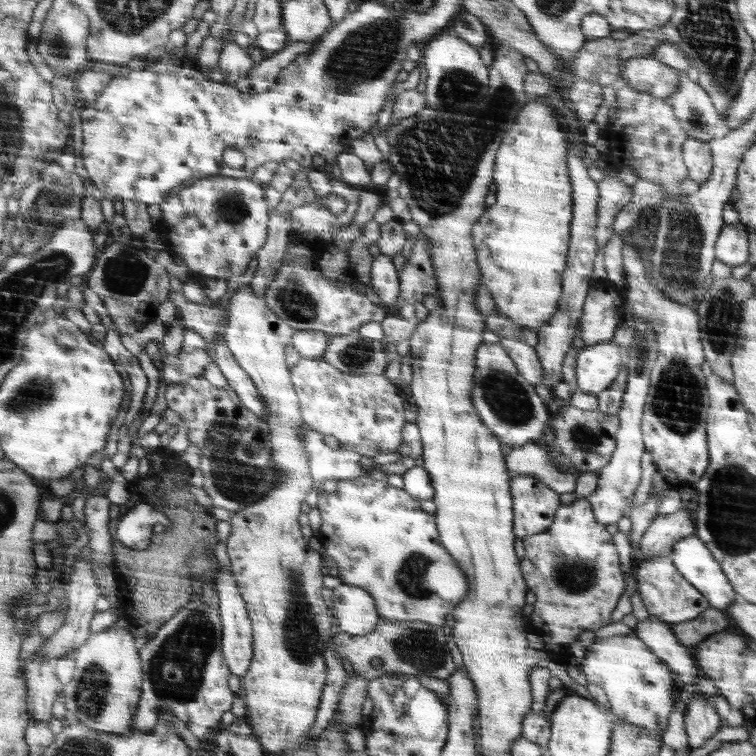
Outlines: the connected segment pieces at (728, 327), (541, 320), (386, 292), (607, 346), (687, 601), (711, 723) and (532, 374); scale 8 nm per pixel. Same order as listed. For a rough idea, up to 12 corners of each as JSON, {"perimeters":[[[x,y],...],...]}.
{"perimeters":[[[748,277],[715,279],[698,302],[708,371],[733,384]],[[546,100],[498,149],[474,223],[495,313],[558,310],[573,220],[566,142]],[[373,257],[371,284],[381,304],[397,312],[399,272],[392,257]],[[614,338],[577,355],[576,388],[601,393],[622,370]],[[670,555],[634,568],[646,610],[670,625],[711,607]],[[699,694],[686,704],[691,749],[704,746],[724,722],[712,699]],[[512,337],[499,343],[528,382],[542,383],[535,347]]]}

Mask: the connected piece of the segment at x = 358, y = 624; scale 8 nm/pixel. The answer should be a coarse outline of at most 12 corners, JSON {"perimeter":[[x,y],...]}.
{"perimeter":[[360,586],[332,592],[339,631],[366,635],[381,615]]}

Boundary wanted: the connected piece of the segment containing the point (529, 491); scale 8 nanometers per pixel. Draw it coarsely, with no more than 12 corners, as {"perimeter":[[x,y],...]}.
{"perimeter":[[534,476],[513,482],[518,538],[546,531],[560,493]]}

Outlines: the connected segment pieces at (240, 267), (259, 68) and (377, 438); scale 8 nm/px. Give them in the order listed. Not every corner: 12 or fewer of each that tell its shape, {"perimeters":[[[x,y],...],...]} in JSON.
{"perimeters":[[[210,176],[160,204],[189,280],[240,276],[266,242],[258,182]],[[291,41],[255,65],[234,84],[244,94],[260,94],[275,86],[279,73],[313,42]],[[322,357],[291,369],[304,423],[373,457],[399,451],[404,393]]]}

